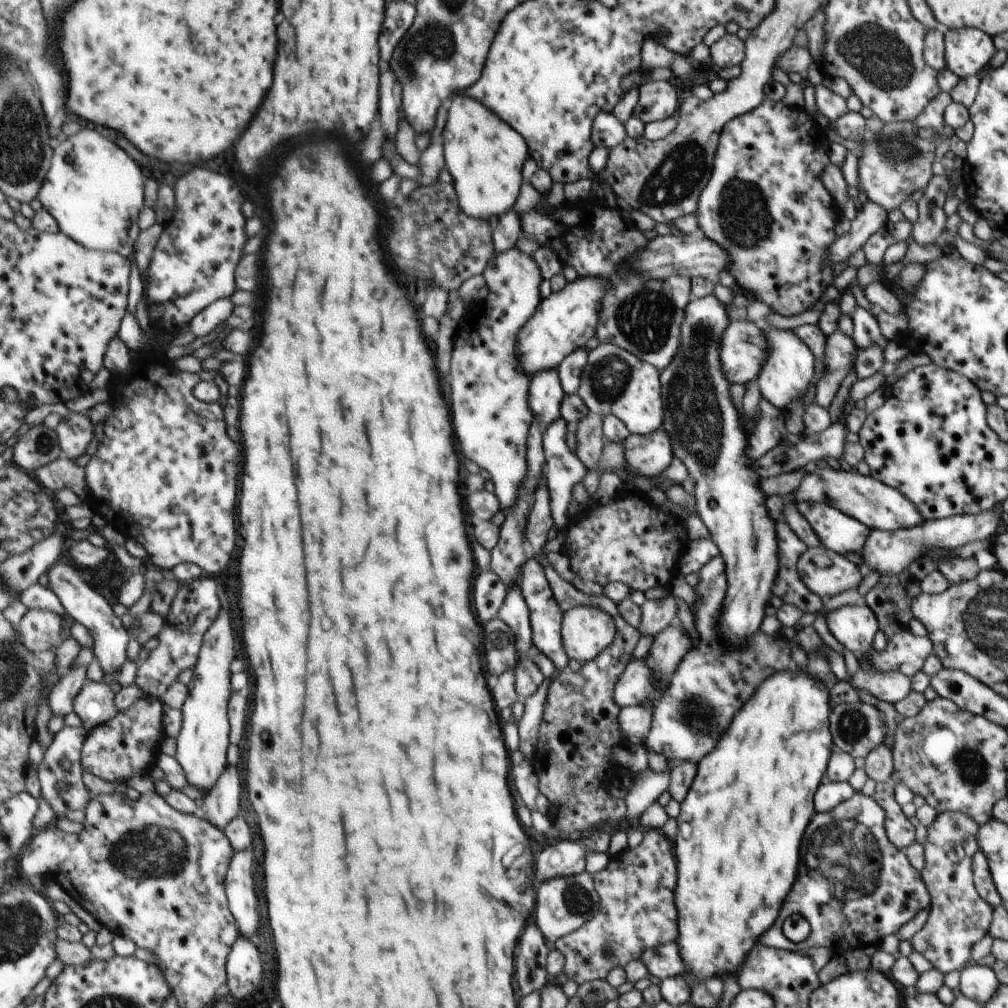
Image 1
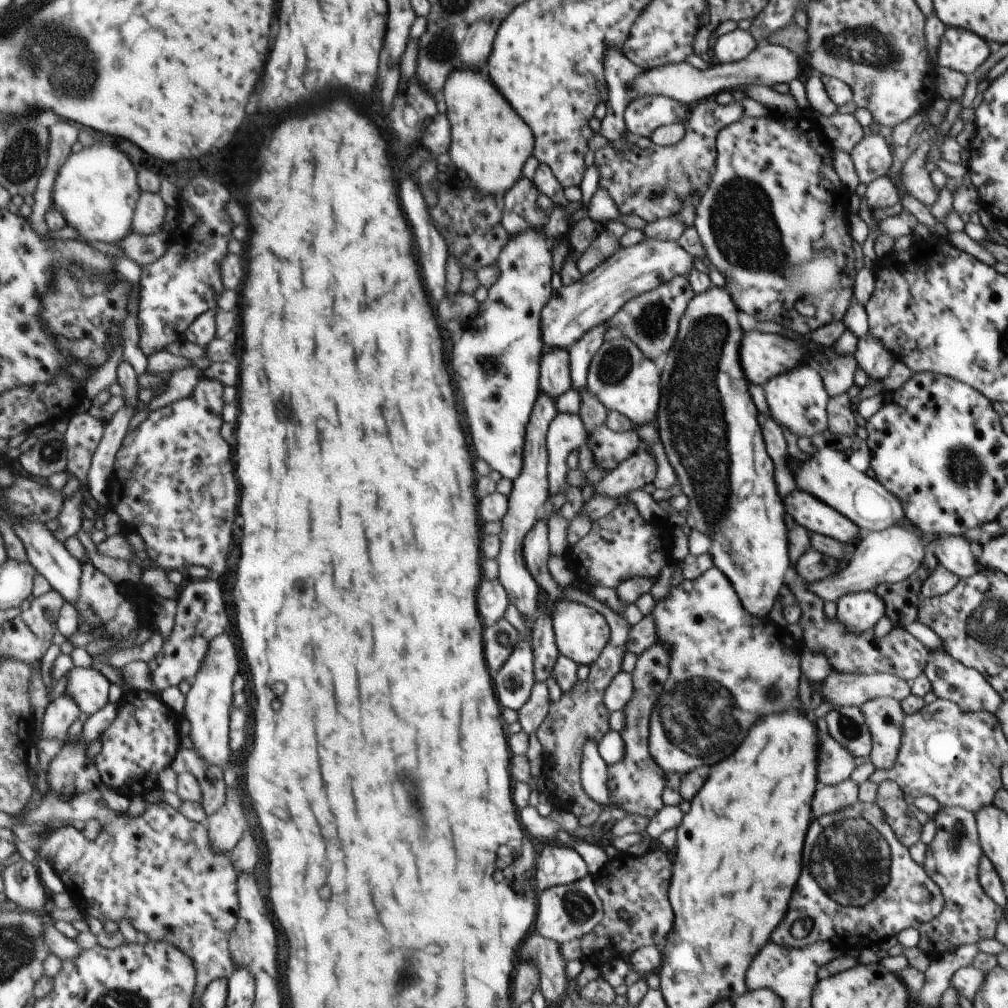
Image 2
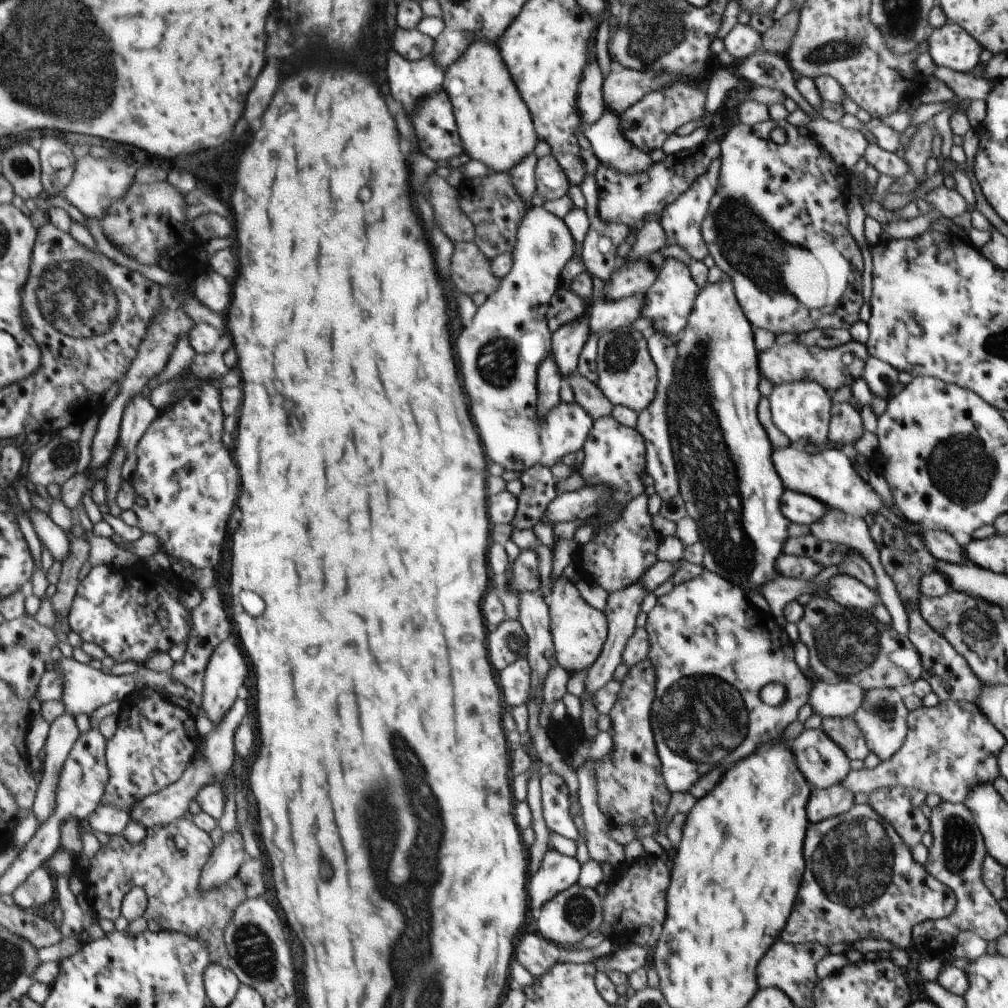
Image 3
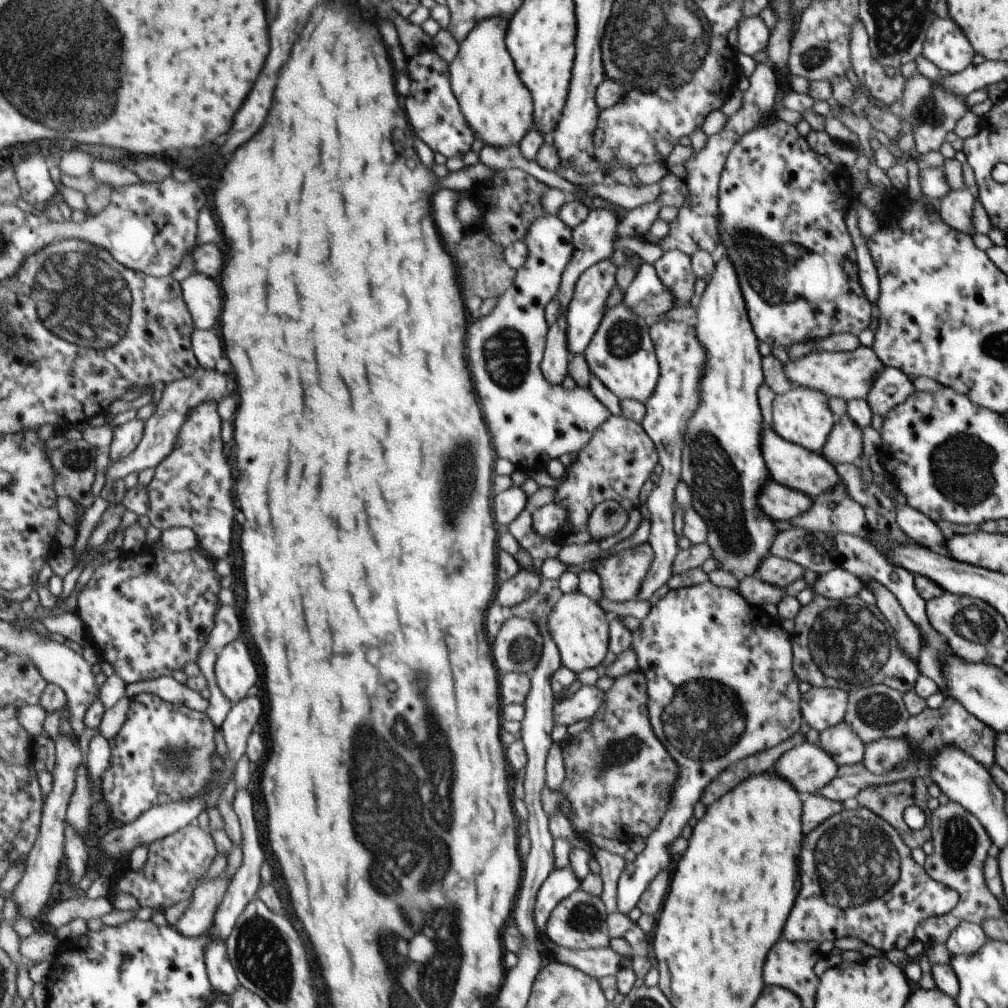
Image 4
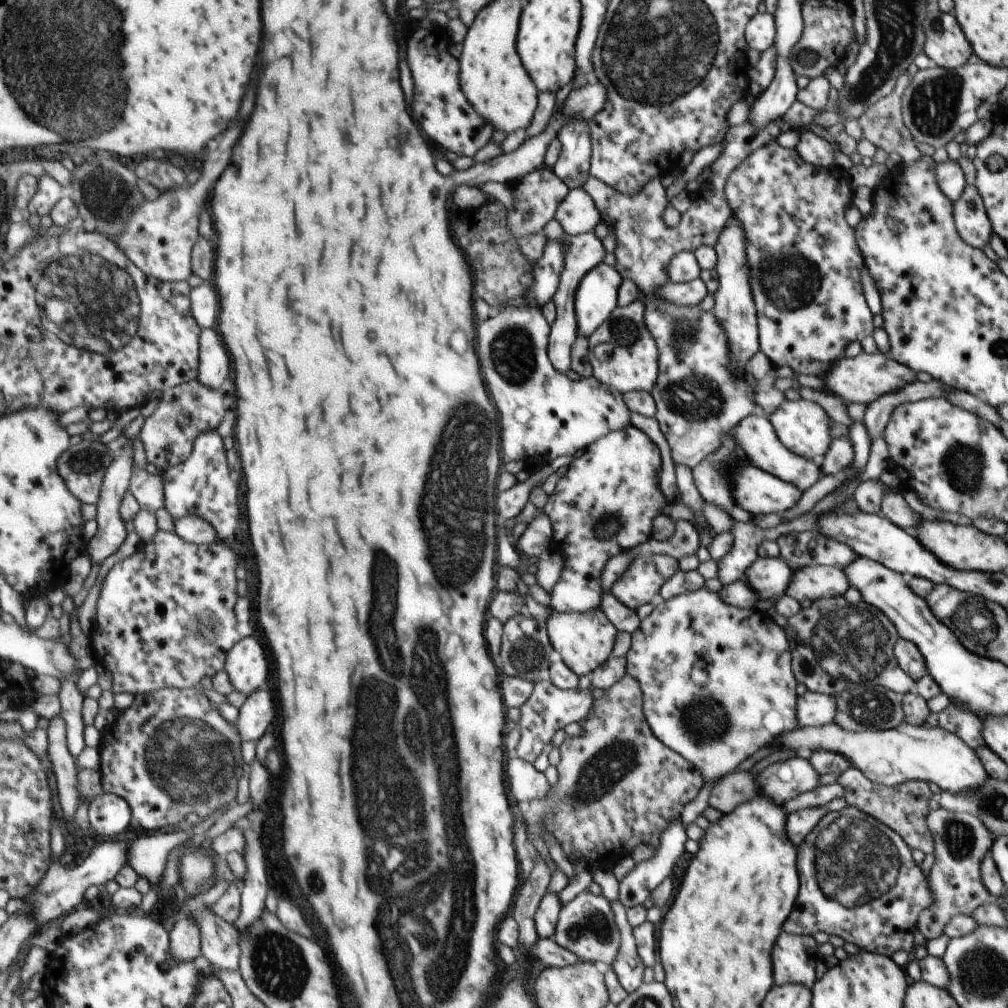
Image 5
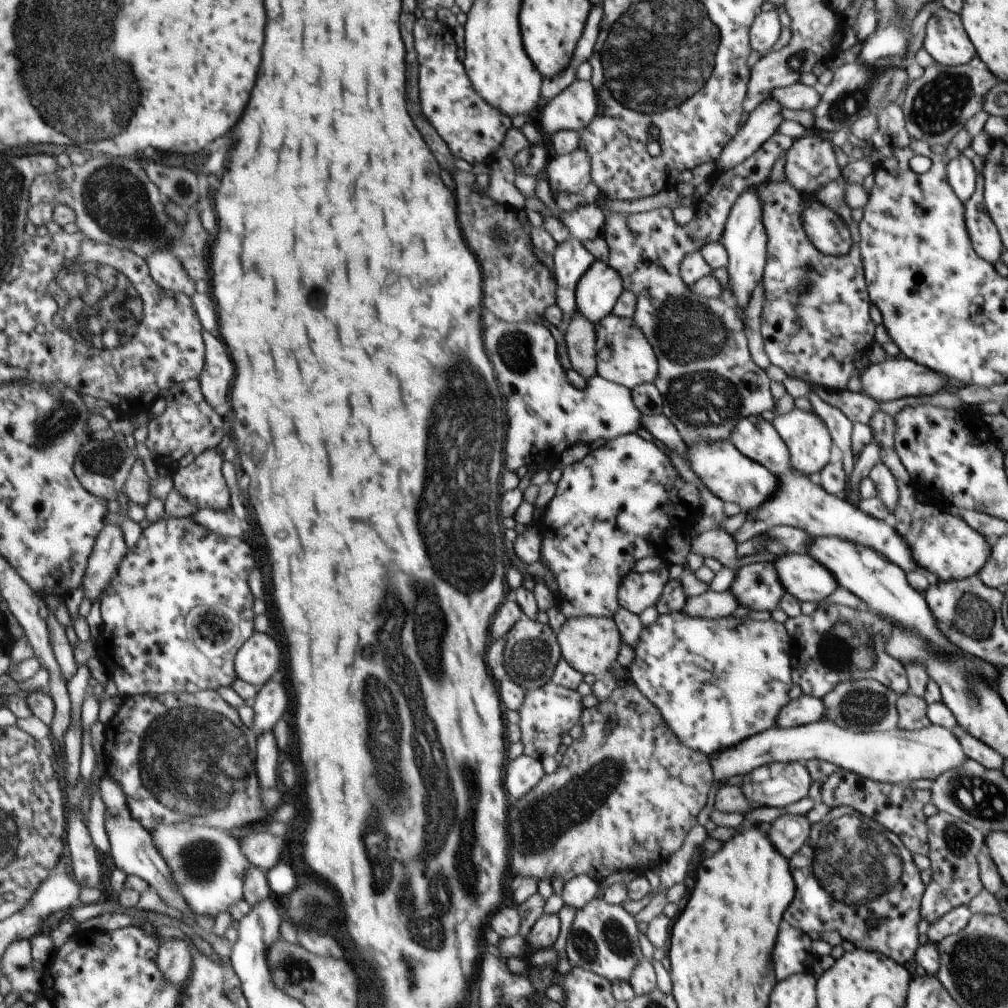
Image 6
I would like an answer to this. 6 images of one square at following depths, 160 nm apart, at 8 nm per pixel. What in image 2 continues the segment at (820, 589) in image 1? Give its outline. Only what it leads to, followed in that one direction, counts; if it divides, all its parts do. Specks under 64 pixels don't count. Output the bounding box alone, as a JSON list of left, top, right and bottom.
[794,548,837,583]

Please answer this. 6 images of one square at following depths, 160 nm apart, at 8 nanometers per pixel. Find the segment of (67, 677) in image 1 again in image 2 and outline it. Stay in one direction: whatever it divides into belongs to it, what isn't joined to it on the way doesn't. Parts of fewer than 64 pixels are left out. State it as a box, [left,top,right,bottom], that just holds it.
[42,694,81,743]

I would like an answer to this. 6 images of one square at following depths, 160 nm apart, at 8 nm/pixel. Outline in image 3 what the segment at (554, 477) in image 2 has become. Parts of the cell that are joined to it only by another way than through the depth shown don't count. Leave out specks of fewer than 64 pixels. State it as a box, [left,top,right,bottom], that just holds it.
[457,207,591,476]

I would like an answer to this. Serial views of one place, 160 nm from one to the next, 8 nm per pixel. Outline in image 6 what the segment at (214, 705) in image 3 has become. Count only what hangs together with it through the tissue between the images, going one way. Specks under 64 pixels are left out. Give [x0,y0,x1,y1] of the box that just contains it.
[236,632,283,690]

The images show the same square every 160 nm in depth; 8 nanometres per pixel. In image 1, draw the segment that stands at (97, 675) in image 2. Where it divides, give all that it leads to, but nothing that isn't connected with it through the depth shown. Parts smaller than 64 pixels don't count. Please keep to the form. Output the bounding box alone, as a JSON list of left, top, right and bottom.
[74,679,121,732]

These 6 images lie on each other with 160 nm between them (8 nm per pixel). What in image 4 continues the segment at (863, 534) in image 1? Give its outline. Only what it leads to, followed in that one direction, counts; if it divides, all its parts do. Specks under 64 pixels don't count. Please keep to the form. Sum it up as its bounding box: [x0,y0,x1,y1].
[757,480,810,520]

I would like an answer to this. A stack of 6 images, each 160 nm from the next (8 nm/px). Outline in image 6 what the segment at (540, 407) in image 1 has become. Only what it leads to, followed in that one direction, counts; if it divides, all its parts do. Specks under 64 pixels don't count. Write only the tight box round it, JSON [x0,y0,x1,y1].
[576,259,623,324]

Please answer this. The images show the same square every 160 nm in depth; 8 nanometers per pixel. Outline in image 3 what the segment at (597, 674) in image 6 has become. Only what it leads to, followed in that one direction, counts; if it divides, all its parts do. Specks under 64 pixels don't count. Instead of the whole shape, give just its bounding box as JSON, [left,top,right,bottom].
[546,575,605,674]

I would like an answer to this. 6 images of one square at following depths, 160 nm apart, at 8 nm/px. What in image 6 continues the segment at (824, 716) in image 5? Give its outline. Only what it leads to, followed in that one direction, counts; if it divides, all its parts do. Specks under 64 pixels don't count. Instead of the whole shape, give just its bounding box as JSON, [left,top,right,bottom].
[775,695,824,728]

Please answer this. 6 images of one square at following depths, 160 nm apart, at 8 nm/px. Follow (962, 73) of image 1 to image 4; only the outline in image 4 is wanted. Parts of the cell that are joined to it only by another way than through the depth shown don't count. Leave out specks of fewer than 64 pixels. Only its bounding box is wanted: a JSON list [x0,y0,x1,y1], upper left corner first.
[922,16,972,74]

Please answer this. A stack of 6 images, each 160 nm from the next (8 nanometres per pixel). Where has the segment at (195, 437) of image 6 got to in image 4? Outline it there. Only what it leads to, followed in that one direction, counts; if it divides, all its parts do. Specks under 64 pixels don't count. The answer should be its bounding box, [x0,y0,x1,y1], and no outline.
[104,366,229,481]

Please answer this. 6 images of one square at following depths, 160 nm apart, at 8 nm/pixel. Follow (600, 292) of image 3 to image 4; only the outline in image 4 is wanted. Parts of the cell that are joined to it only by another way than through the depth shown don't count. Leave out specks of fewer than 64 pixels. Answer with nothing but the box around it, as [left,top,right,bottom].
[621,262,674,323]

